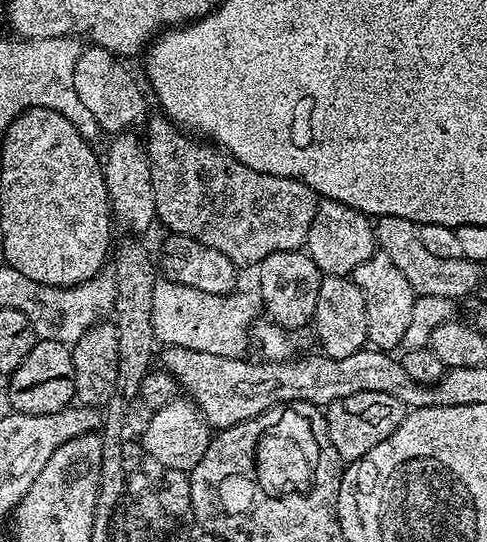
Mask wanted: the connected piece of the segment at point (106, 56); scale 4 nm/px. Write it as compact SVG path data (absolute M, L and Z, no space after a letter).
M86 45L78 52L78 60L74 63L74 80L76 93L80 93L80 102L86 106L88 113L96 117L99 132L113 137L121 135L123 131L137 128L137 123L145 124L146 99L134 80L134 75L125 67L123 60L108 49Z

